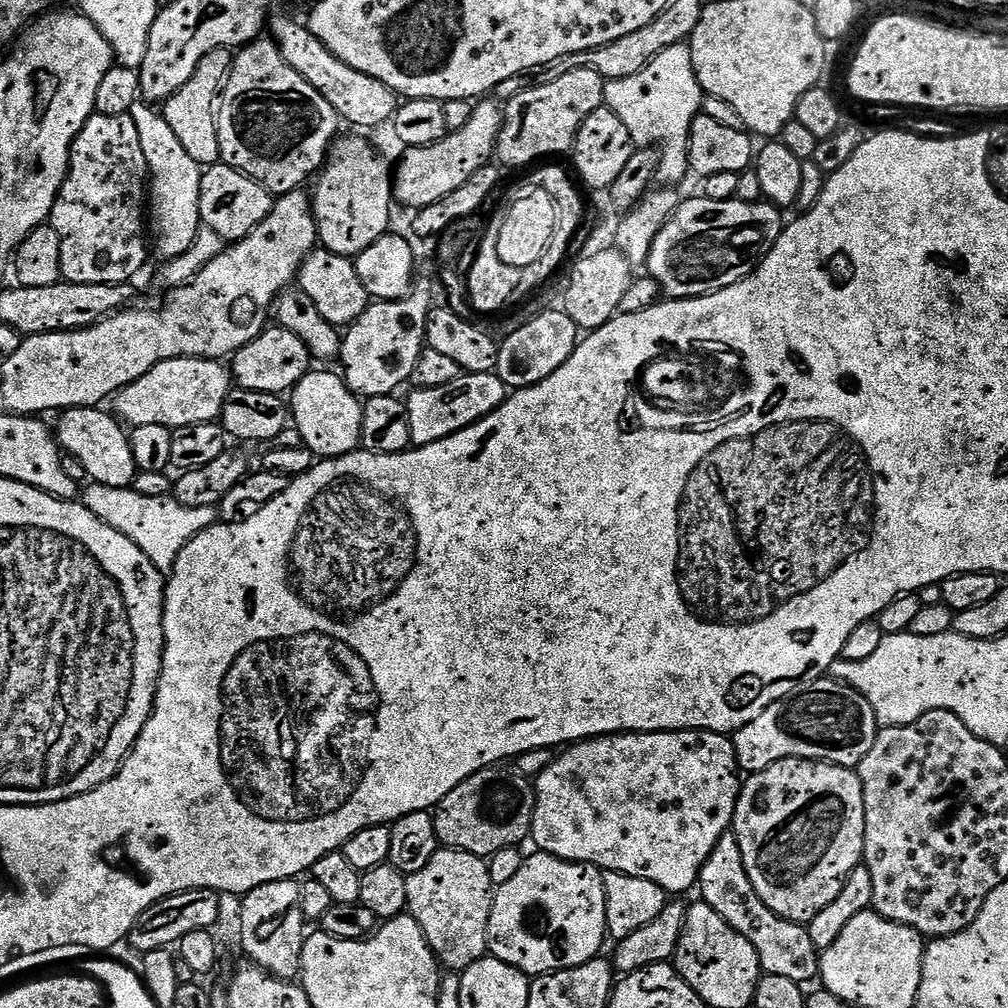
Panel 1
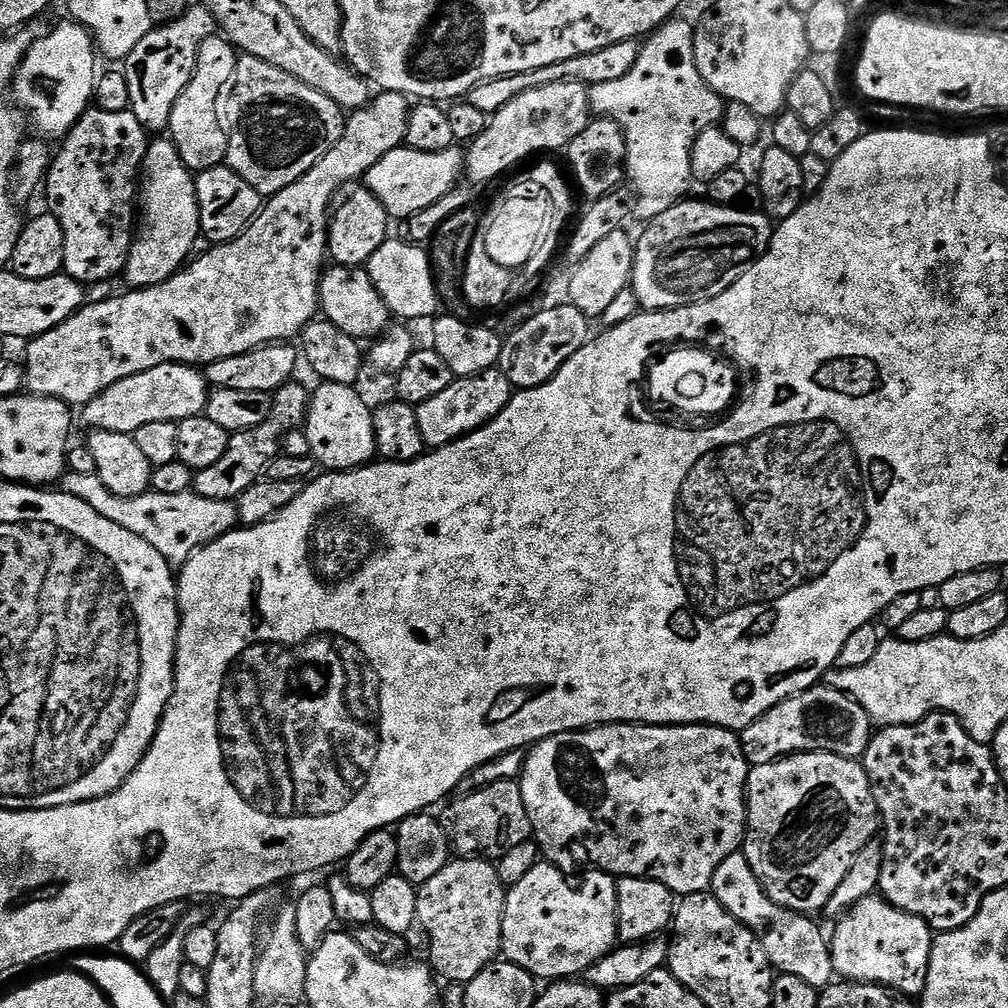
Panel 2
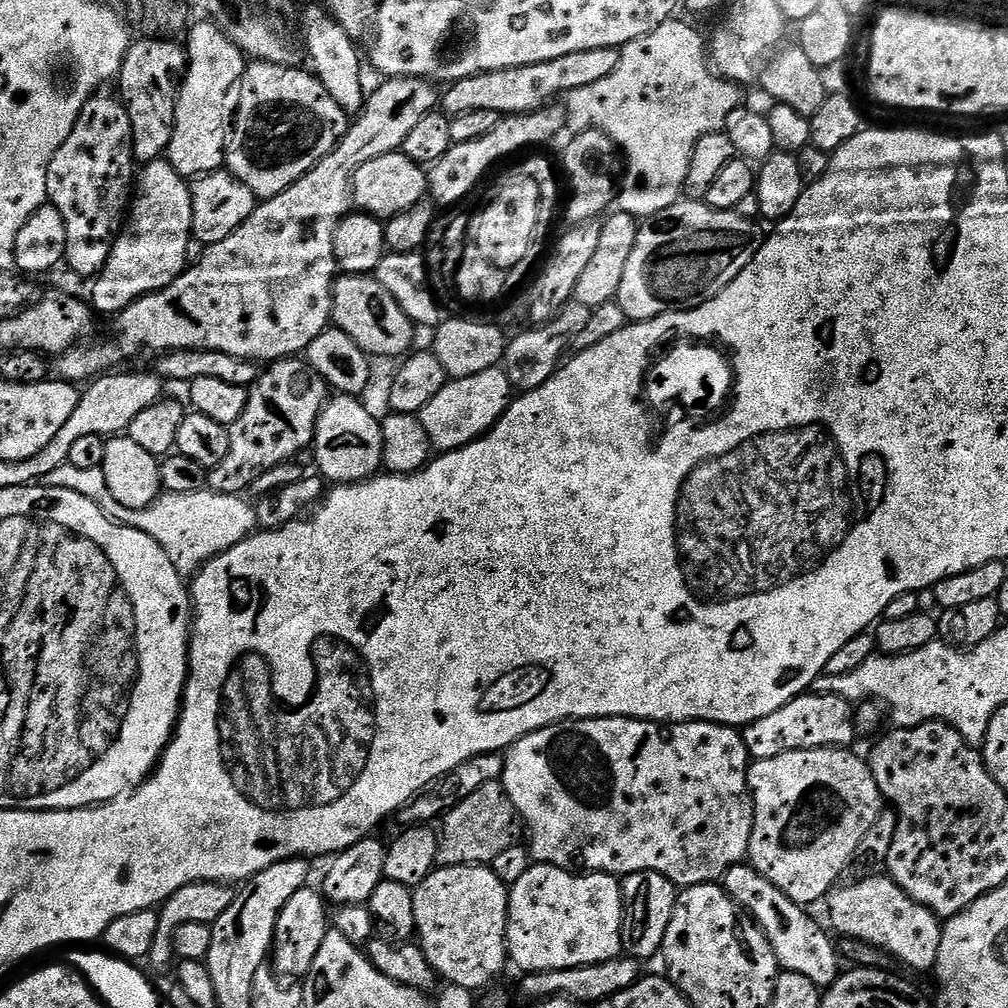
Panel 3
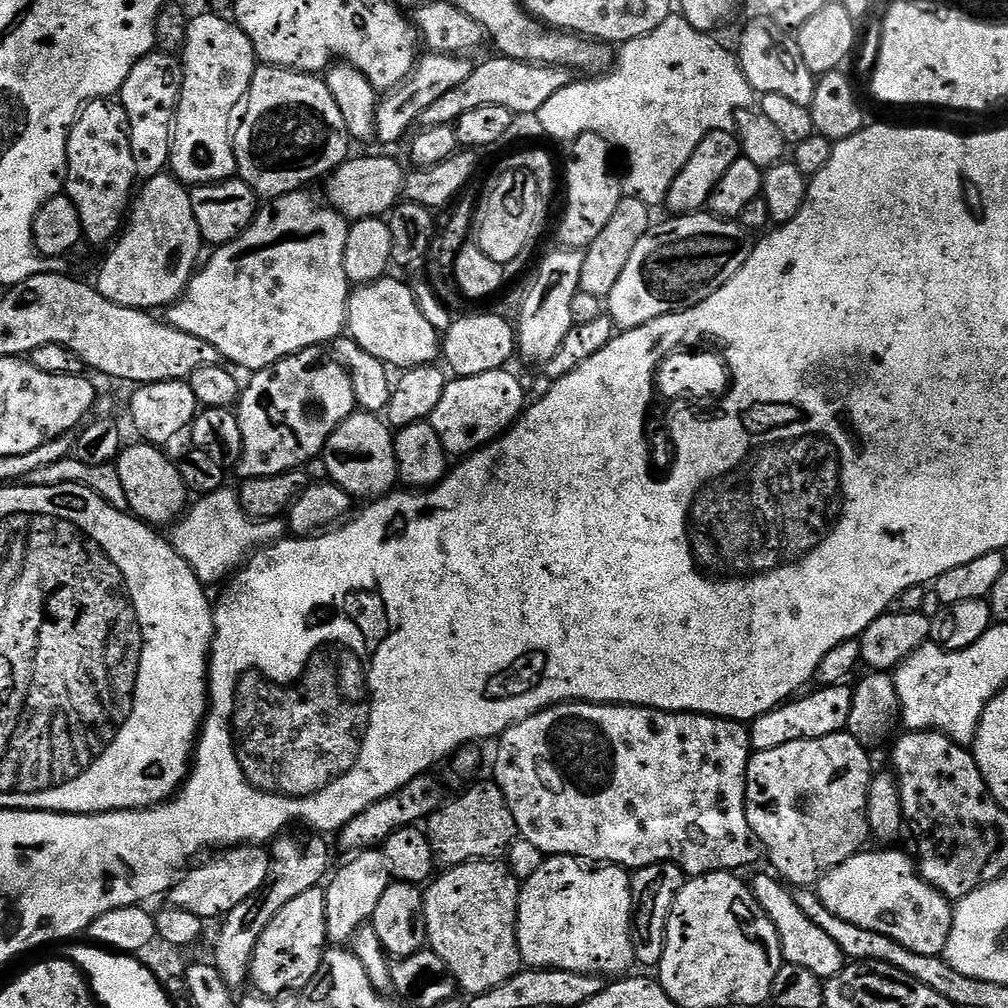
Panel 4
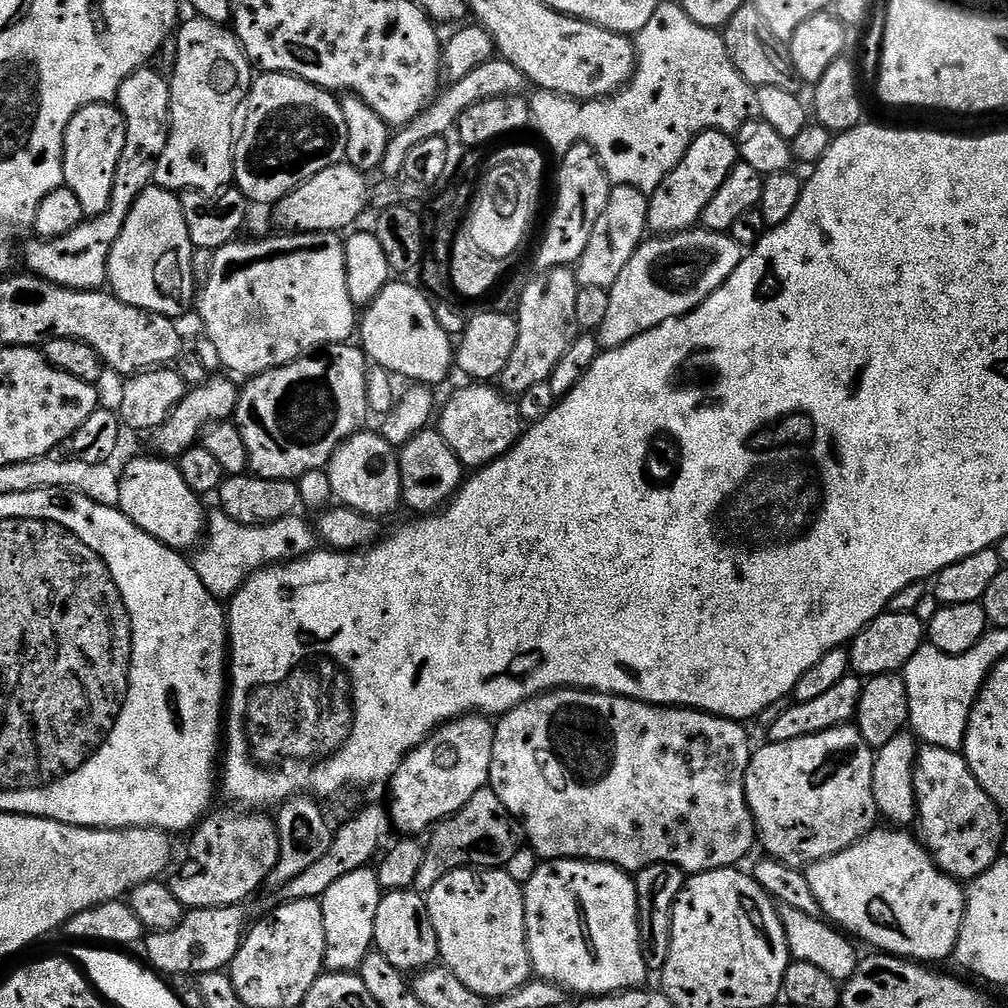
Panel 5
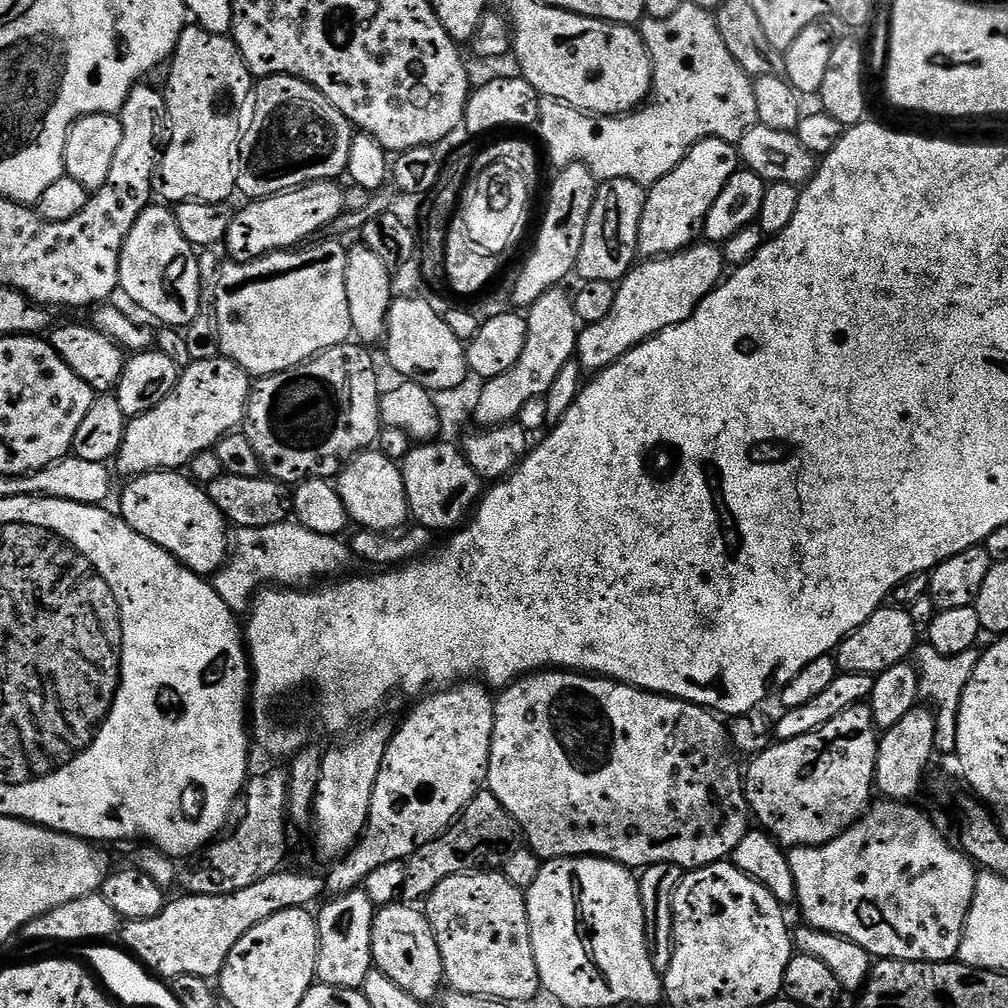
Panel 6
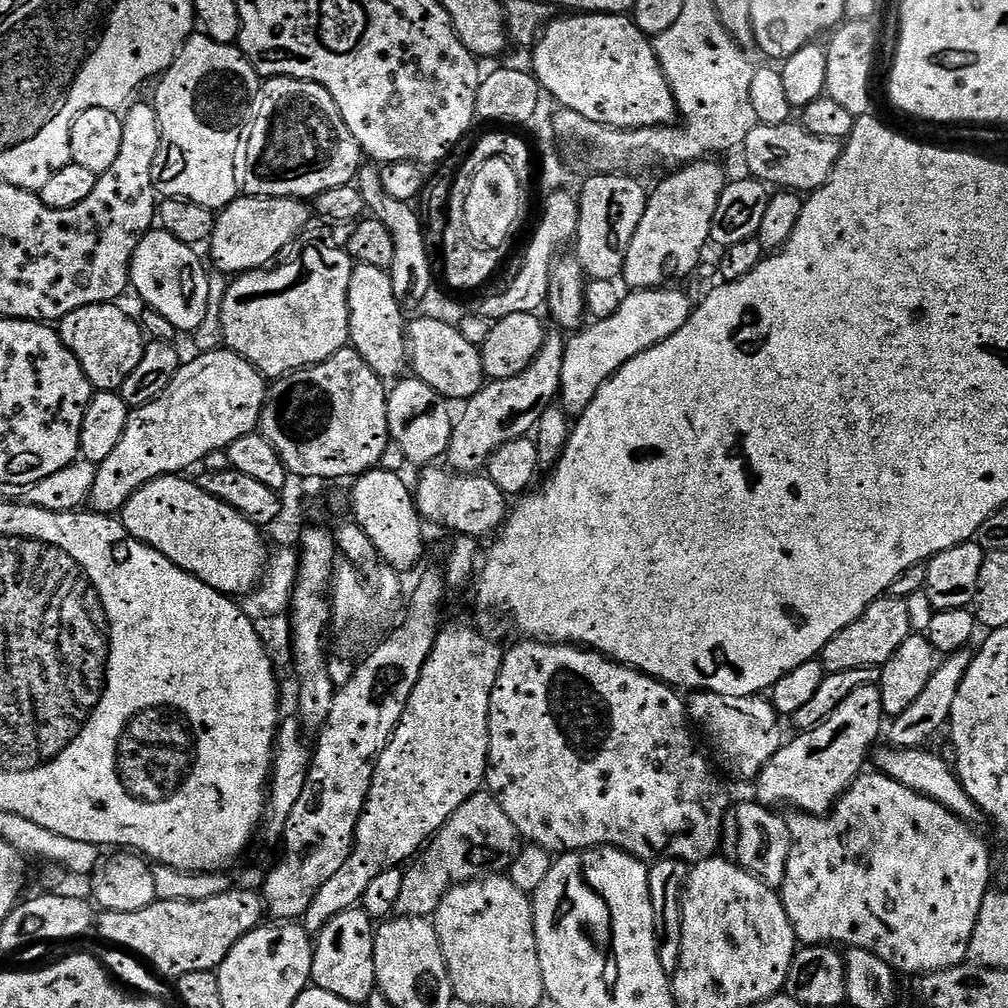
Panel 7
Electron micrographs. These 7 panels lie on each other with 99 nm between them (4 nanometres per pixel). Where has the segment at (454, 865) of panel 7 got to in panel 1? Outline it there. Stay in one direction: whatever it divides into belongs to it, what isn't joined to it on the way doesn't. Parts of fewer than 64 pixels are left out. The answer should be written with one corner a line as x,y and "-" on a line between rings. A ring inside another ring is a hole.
493,766
475,772
466,782
462,782
434,809
432,821
436,827
436,836
445,848
457,848
475,856
491,858
498,850
515,848
529,839
536,805
536,789
529,777
508,766

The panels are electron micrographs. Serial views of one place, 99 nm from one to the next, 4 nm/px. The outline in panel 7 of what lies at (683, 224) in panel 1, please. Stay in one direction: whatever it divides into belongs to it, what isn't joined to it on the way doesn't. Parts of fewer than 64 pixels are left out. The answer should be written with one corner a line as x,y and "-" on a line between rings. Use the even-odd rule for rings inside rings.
661,286
629,291
621,299
618,310
610,318
592,322
589,328
586,326
581,330
573,331
567,337
562,358
562,382
560,383
559,399
569,417
578,418
582,415
586,406
590,406
590,402
594,402
598,390
618,369
626,366
626,362
630,362
630,358
658,346
663,340
670,338
670,334
678,334
678,330
682,330
682,326
686,326
686,322
692,316
693,301
688,301
686,293
679,292
678,289
672,287

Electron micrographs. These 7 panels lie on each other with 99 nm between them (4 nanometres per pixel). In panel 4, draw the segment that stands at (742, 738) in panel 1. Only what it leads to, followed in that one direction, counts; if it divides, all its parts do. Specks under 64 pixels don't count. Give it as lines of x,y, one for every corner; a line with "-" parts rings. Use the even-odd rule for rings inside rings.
847,683
835,684
832,688
817,687
809,696
801,695
780,705
779,708
762,714
751,721
748,742
752,752
774,750
786,746
786,742
817,740
835,732
845,731
850,719
853,689
-
804,696
804,697
803,697
-
801,699
801,700
800,700

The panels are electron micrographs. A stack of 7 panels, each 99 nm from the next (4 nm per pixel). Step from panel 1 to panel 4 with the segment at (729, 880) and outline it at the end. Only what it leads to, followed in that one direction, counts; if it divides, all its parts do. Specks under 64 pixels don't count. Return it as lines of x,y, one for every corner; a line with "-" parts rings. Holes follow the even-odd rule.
775,875
756,876
750,880
752,897
762,906
762,910
774,922
774,930
778,930
780,939
780,949
784,952
787,963
794,966
802,966
806,970
811,970
813,974
818,974
818,978
828,981
832,977
843,971
846,965
846,957
842,950
838,950
838,942
833,942
806,914
802,914
800,907
796,905
793,893

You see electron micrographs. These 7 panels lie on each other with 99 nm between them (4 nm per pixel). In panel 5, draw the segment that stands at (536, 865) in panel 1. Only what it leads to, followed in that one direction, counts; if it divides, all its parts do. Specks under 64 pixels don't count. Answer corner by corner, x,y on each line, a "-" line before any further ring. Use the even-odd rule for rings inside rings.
545,860
537,863
534,878
530,878
524,889
524,913
526,914
526,934
528,935
528,949
532,959
533,973
541,980
549,980
557,984
565,993
577,992
580,998
595,998
597,996
611,996
618,992
639,989
650,979
646,962
642,962
642,946
640,945
640,919
638,918
638,898
636,897
636,881
622,868
613,864
597,864
594,860

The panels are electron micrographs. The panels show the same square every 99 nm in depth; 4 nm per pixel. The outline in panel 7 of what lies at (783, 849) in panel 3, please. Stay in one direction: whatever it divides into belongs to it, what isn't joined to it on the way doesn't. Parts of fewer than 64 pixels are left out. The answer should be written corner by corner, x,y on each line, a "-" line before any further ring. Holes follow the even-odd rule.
875,684
858,686
830,718
807,735
796,734
789,744
787,741
779,748
770,762
766,762
754,781
755,799
765,806
789,804
789,809
807,812
809,816
831,812
842,793
865,771
864,763
867,760
869,763
875,740
879,736
881,739
885,728
886,715
879,687

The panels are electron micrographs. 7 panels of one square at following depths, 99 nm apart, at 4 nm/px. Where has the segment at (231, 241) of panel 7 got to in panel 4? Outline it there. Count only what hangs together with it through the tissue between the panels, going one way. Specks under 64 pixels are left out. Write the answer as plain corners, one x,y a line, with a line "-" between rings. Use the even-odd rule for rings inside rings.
388,156
349,158
327,177
327,203
349,222
383,217
401,199
405,175
405,169
400,169
399,162

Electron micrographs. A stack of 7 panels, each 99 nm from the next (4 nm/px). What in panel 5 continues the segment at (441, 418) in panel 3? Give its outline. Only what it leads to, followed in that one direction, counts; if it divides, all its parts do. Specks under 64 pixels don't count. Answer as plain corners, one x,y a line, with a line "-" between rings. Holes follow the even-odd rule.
472,382
469,388
460,388
438,412
438,431
446,438
446,446
468,470
479,470
504,456
522,435
520,408
515,399
509,398
499,387
488,382

